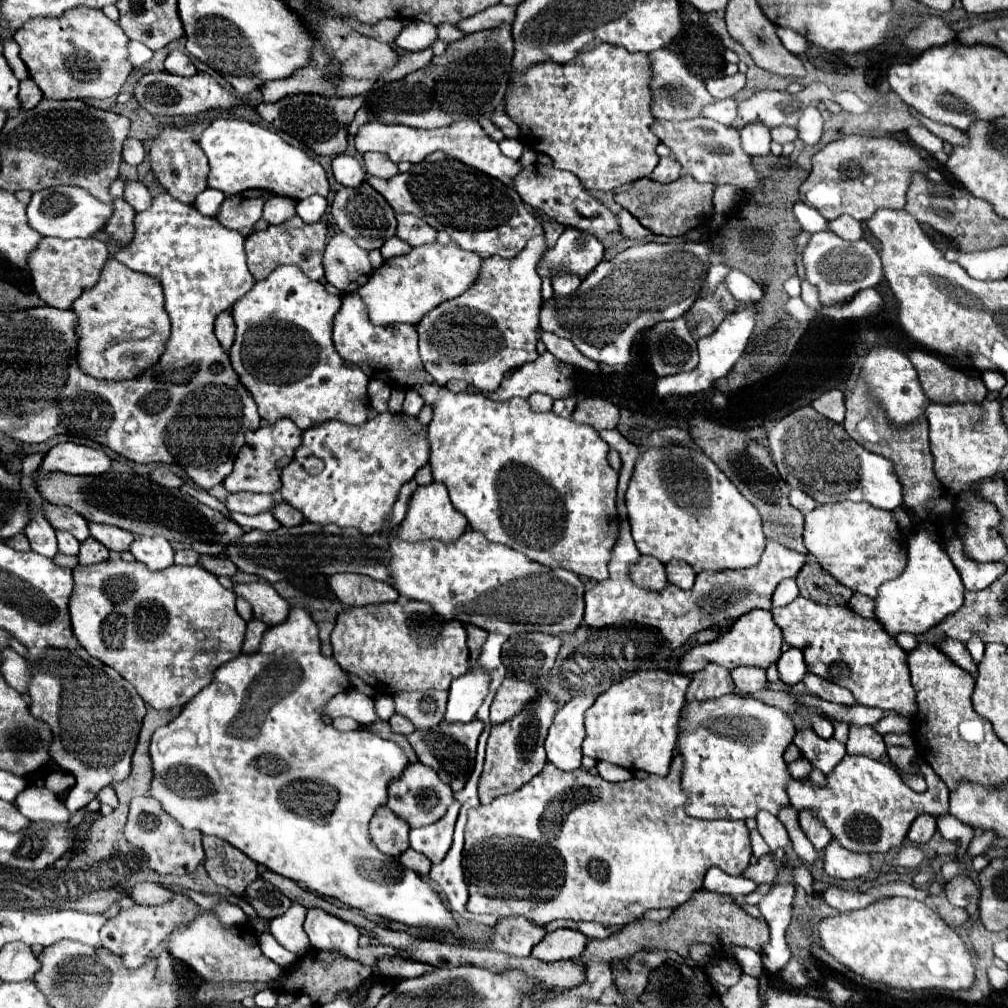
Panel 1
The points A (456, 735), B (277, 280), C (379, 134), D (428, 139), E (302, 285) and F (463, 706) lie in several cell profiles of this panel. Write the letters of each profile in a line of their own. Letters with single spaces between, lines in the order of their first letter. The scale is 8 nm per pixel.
A
B E
C D
F

